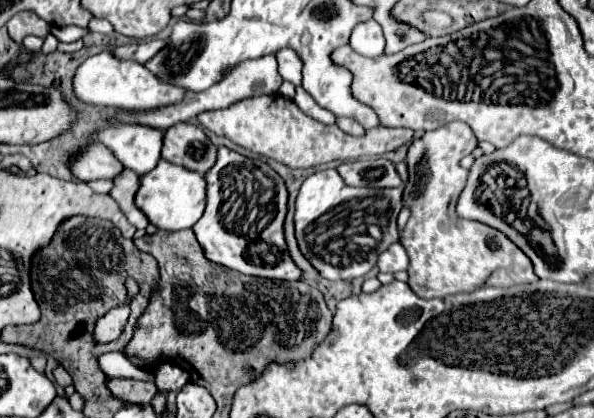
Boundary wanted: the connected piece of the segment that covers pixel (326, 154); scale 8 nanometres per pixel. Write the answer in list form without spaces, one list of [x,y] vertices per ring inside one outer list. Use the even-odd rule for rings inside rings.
[[[283,95],[249,97],[249,99],[229,105],[227,109],[205,111],[197,119],[205,129],[217,135],[223,135],[229,141],[253,153],[275,159],[291,169],[317,167],[317,165],[337,161],[337,159],[345,161],[345,159],[357,159],[357,157],[373,157],[373,155],[381,155],[387,151],[395,151],[397,147],[413,139],[413,131],[387,129],[387,127],[367,129],[361,137],[347,135],[337,125],[323,125],[311,119],[291,99],[285,99]]]

